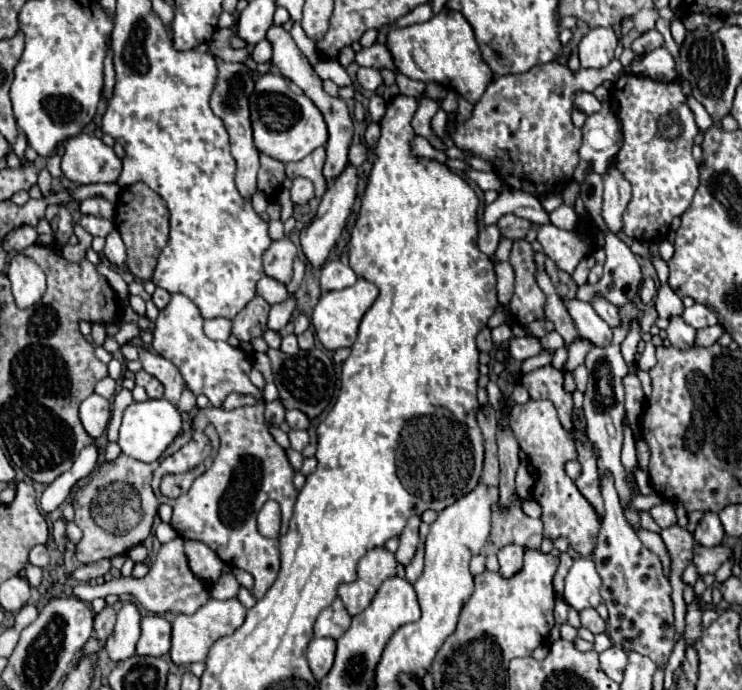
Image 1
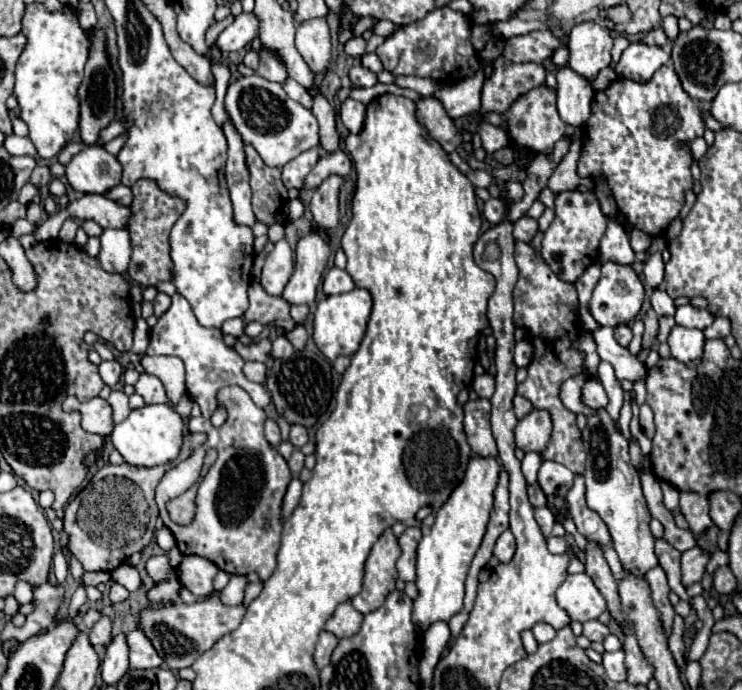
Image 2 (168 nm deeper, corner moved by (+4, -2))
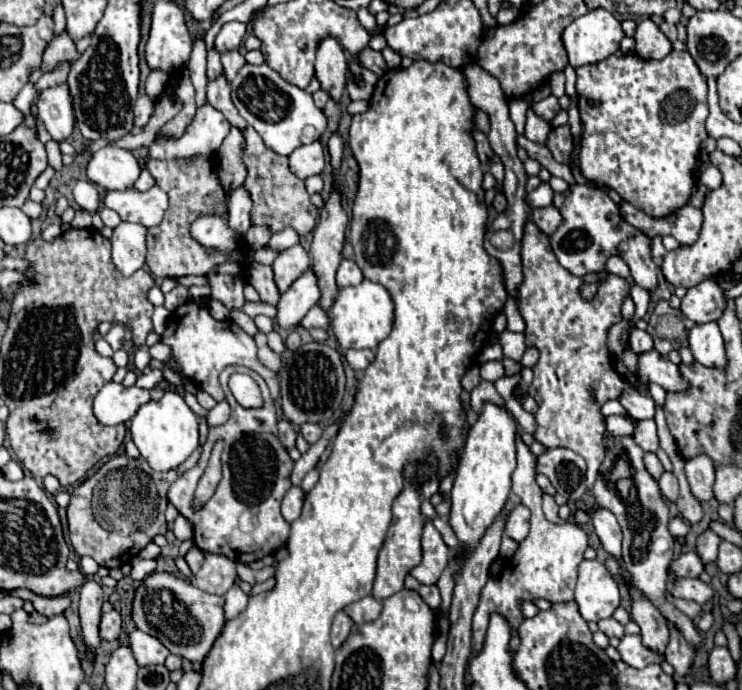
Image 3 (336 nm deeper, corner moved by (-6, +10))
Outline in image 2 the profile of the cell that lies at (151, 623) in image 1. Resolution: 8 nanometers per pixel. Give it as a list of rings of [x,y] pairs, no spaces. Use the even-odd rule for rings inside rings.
[[[136,628],[128,634],[128,646],[130,646],[130,668],[160,668],[162,658],[154,650],[148,636]]]

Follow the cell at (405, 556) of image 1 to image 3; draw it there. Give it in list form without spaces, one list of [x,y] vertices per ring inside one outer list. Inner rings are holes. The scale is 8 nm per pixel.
[[[428,520],[424,526],[424,534],[422,534],[422,552],[424,558],[420,562],[420,566],[416,566],[410,574],[420,582],[420,584],[436,584],[442,570],[446,568],[448,560],[450,560],[450,550],[444,544],[440,532],[434,528],[434,524]]]

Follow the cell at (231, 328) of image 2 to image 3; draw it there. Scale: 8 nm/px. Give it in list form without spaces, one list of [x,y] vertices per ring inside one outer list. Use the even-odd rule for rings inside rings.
[[[246,302],[246,304],[242,306],[242,310],[244,310],[250,318],[254,318],[254,316],[258,316],[258,314],[266,314],[266,316],[274,318],[274,312],[276,312],[276,308],[270,306],[270,304],[266,304],[266,302]]]

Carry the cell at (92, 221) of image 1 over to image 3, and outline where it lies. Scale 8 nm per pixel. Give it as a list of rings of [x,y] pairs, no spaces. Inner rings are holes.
[[[102,208],[100,210],[100,218],[102,218],[102,222],[108,226],[108,228],[116,228],[122,220],[120,220],[120,216],[114,212],[114,210],[110,210],[110,208]]]

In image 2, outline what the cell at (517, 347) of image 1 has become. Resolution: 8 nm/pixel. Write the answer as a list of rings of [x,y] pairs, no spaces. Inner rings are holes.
[[[520,340],[514,348],[514,364],[516,366],[528,366],[534,358],[534,348],[528,340]]]

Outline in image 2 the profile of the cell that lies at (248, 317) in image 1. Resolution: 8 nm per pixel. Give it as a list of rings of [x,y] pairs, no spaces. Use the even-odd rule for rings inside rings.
[[[252,282],[248,288],[248,298],[250,298],[250,308],[242,316],[244,324],[276,322],[280,328],[292,330],[294,324],[292,324],[292,318],[288,314],[290,304],[282,296],[272,296],[258,282]]]

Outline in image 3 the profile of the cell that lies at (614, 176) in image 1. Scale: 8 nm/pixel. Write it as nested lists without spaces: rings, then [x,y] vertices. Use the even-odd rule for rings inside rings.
[[[638,234],[634,236],[634,240],[626,240],[626,244],[622,244],[622,258],[630,266],[632,280],[638,286],[642,286],[648,292],[656,290],[660,268],[652,260],[648,236]]]

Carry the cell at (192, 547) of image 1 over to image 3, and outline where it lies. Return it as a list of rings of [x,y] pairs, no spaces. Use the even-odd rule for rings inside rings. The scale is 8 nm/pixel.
[[[206,554],[204,564],[198,574],[194,574],[194,584],[210,594],[224,596],[228,588],[236,584],[236,562],[226,560],[226,556]]]

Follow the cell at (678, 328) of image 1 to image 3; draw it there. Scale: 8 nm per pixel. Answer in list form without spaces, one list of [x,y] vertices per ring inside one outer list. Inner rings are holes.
[[[716,322],[698,324],[688,332],[688,344],[698,364],[708,368],[724,368],[726,366],[726,352],[724,340],[718,330]]]

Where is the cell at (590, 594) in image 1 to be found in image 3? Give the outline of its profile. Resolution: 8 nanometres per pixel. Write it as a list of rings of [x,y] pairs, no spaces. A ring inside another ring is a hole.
[[[582,560],[578,566],[578,584],[574,600],[586,622],[610,618],[620,604],[618,584],[598,560]]]

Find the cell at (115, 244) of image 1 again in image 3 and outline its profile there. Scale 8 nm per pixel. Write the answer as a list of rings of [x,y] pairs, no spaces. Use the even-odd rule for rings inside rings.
[[[120,222],[112,234],[112,262],[122,276],[132,276],[144,266],[146,228],[142,224]]]

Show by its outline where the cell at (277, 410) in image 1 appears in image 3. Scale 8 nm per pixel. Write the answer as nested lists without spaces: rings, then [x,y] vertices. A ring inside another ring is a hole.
[[[282,420],[282,422],[278,424],[278,438],[280,438],[280,442],[282,442],[282,446],[284,446],[286,450],[294,448],[294,444],[296,444],[296,430],[292,428],[290,422]]]

